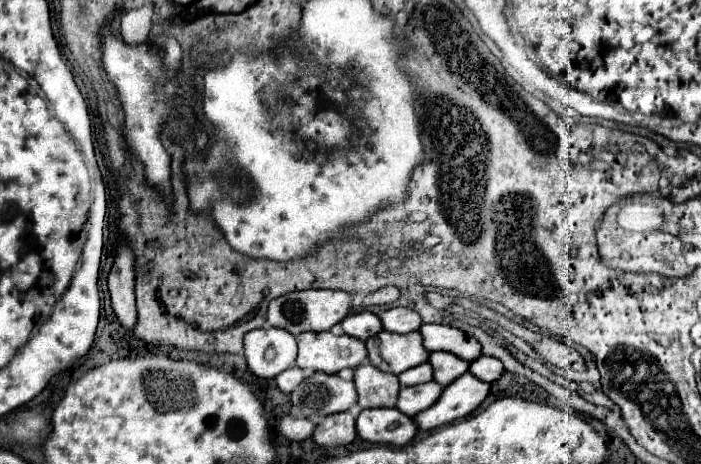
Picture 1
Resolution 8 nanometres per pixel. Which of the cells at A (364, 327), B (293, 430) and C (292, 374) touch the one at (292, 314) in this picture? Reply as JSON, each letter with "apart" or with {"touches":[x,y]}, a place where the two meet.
{"A":{"touches":[344,317]},"B":"apart","C":"apart"}

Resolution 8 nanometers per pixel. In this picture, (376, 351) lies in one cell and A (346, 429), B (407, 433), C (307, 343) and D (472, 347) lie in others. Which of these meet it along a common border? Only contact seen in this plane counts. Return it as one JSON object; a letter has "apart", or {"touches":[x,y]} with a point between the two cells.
{"A":"apart","B":"apart","C":{"touches":[367,351]},"D":{"touches":[422,342]}}

